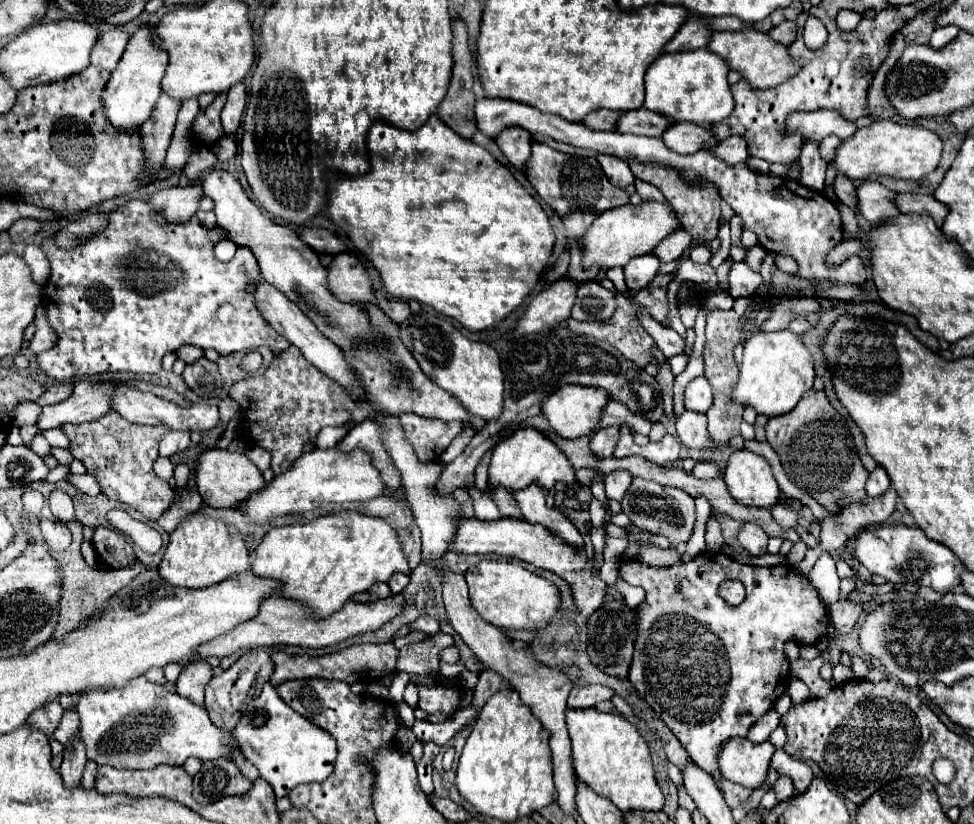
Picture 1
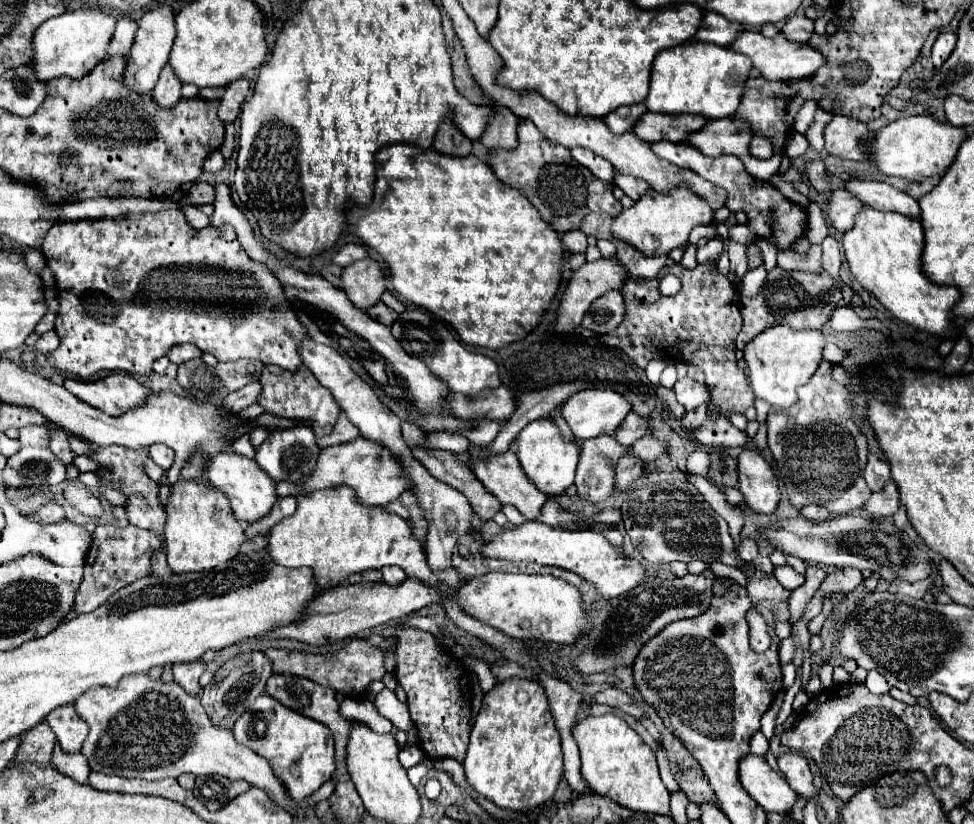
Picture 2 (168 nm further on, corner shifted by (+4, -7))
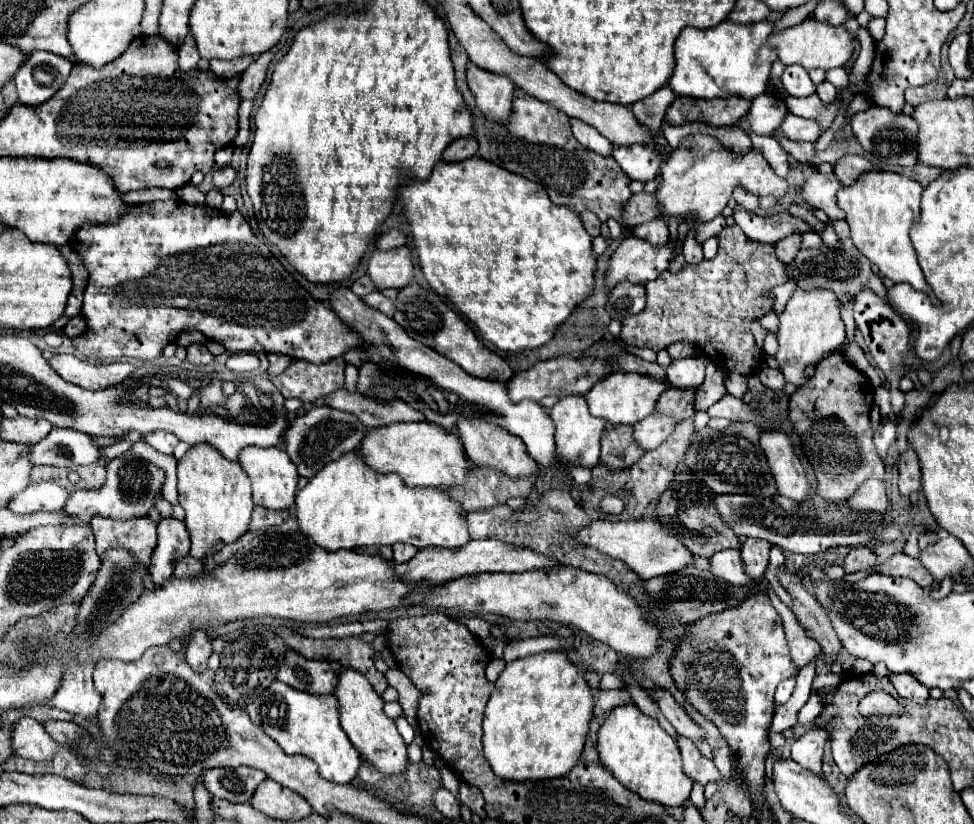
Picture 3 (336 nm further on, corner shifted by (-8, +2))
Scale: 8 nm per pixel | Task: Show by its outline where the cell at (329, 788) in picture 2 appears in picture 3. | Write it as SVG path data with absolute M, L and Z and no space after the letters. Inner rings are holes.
M344 669L342 675L338 675L338 687L336 697L340 703L340 723L346 731L352 745L360 751L362 759L368 761L378 773L384 777L404 775L408 767L408 745L400 737L394 721L384 713L382 699L376 695L368 679L364 679L362 673L356 673L352 669Z

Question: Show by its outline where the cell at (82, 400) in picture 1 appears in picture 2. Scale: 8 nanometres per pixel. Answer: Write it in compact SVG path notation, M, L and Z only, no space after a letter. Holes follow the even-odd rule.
M24 426L18 432L20 432L18 442L22 446L34 446L34 444L48 446L50 444L50 430L46 426Z

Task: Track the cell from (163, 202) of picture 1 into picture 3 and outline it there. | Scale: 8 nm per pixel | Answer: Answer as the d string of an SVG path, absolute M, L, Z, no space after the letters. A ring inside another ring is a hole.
M222 167L222 169L218 169L214 173L212 183L214 183L216 189L224 189L224 187L228 187L234 181L234 177L236 177L236 171L232 167Z

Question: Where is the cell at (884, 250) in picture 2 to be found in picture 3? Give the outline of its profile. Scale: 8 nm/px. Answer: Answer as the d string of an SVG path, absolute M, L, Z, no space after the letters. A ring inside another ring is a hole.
M878 171L868 173L856 185L844 187L838 193L838 205L846 213L846 221L850 225L850 237L856 249L870 259L878 271L894 283L910 283L916 291L922 291L930 297L934 305L940 305L940 299L930 291L922 269L916 261L914 247L910 243L910 229L920 217L920 197L922 185L914 179L908 179L898 173Z

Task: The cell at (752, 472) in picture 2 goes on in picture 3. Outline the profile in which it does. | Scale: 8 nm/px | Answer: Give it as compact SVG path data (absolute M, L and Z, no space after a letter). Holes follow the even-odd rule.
M766 431L760 435L760 447L764 449L766 461L774 475L778 495L784 495L796 503L804 501L810 491L806 471L794 455L792 441L780 431Z

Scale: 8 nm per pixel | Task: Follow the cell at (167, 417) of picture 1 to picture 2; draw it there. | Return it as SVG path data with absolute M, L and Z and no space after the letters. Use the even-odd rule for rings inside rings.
M110 374L96 382L82 382L74 378L64 380L64 388L82 402L120 416L148 398L150 390L128 374Z

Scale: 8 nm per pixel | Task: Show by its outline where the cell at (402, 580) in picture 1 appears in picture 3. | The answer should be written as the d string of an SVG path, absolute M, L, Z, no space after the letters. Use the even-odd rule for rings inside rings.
M404 543L394 545L392 549L394 549L394 561L396 561L396 563L406 563L406 561L410 561L410 559L418 553L418 551L414 549L414 545L404 545Z

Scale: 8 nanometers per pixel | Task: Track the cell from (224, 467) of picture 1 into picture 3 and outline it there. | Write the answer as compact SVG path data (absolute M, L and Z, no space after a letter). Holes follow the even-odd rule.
M246 447L238 455L238 463L252 481L254 505L262 505L268 509L288 509L294 505L298 473L296 473L296 467L292 465L290 457L286 457L286 453L280 447L264 447L264 449Z

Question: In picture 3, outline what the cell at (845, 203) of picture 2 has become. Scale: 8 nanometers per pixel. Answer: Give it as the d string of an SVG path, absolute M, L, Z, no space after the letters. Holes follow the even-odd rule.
M818 173L802 185L802 197L816 209L822 209L830 219L844 219L844 211L836 201L838 189L842 189L842 183L836 175Z

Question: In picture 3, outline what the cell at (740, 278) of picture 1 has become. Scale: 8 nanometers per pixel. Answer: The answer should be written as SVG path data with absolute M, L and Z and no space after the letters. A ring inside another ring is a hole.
M736 209L734 221L744 231L744 235L756 243L776 243L780 237L792 231L810 231L810 227L804 221L792 217L786 211L778 211L774 215L756 215L744 209Z

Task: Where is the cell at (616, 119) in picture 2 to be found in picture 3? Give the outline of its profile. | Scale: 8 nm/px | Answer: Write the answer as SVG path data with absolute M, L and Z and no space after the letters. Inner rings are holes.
M660 87L654 95L650 95L648 99L644 99L644 111L646 111L646 125L658 133L662 119L664 119L664 109L668 109L668 105L674 101L674 93L668 87Z

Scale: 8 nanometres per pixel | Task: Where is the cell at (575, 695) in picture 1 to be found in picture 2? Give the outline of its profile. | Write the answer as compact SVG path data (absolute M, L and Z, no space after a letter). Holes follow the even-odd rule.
M606 688L606 690L598 692L596 698L594 698L594 704L596 704L596 702L598 702L598 704L608 704L608 706L612 706L612 708L618 708L618 710L634 716L634 718L646 718L646 714L644 714L644 710L638 706L638 702L636 702L630 694L618 690L618 688Z

